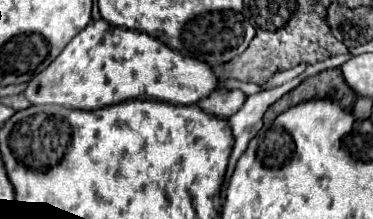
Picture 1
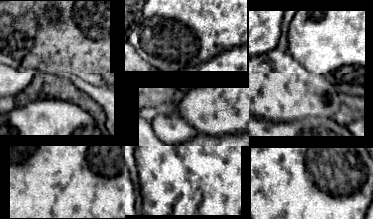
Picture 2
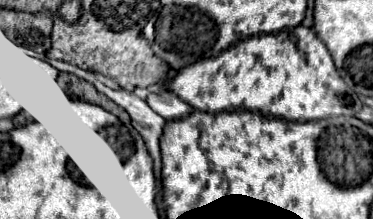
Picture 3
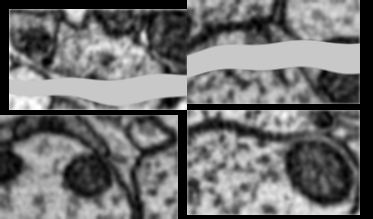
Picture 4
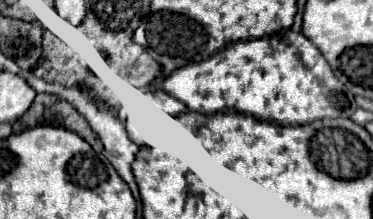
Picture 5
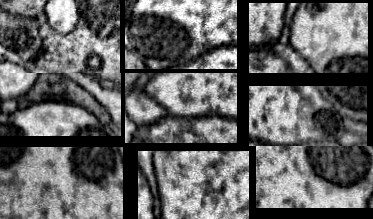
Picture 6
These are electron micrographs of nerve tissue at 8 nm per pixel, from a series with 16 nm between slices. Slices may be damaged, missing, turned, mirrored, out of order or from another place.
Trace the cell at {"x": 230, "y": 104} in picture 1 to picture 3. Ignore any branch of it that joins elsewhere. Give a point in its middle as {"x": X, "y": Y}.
{"x": 167, "y": 106}

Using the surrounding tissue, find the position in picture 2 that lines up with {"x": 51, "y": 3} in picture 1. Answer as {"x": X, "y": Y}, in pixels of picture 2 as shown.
{"x": 334, "y": 35}

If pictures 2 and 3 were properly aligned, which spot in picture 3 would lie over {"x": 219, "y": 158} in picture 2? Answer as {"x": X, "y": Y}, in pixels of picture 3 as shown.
{"x": 239, "y": 153}

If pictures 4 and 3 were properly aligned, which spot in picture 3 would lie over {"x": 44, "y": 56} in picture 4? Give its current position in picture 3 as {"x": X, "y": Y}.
{"x": 43, "y": 49}

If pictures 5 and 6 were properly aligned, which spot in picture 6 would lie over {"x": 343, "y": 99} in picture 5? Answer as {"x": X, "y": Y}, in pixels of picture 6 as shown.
{"x": 331, "y": 121}

